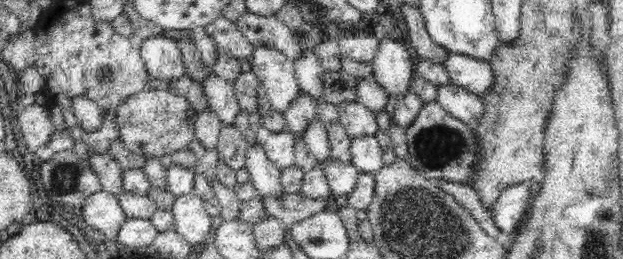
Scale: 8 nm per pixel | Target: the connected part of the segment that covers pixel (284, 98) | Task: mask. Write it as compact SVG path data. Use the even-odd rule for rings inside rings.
M267 45L256 46L251 56L252 71L260 78L271 108L284 113L301 91L293 61Z

